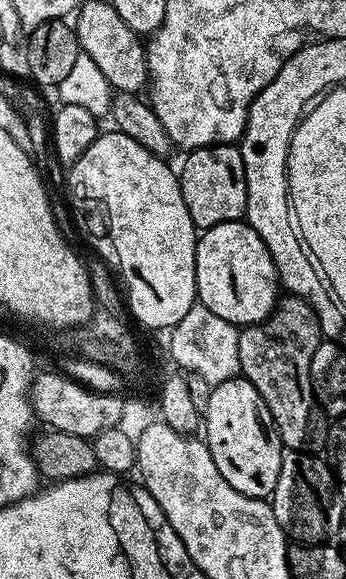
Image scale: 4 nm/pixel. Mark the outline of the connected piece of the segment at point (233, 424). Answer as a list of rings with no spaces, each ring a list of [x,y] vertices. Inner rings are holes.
[[[234,378],[212,387],[209,394],[209,406],[205,409],[205,443],[213,462],[217,462],[217,470],[221,470],[221,478],[246,496],[270,497],[271,491],[277,486],[277,474],[281,474],[281,458],[284,454],[283,443],[279,441],[279,431],[275,428],[273,418],[269,414],[269,406],[257,394],[257,386],[242,378]]]

